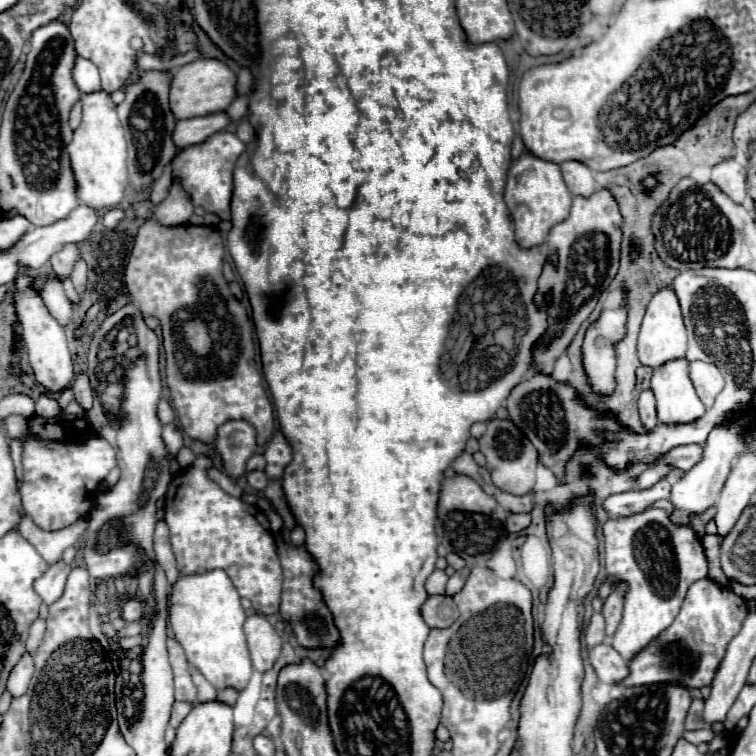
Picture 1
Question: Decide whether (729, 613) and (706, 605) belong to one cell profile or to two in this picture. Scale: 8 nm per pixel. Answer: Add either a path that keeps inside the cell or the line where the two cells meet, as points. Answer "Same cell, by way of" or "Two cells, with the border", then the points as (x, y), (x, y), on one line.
Same cell, by way of (718, 606)

